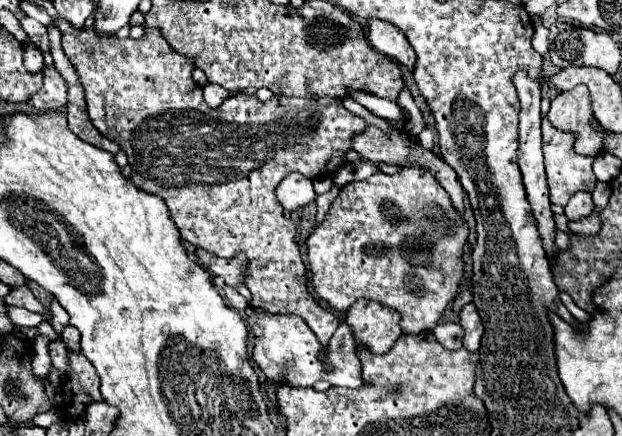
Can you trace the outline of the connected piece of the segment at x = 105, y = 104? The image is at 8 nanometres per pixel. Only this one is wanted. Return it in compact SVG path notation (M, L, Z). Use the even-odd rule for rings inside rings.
M91 30L63 34L63 52L73 58L73 66L81 74L87 112L93 126L127 152L133 168L131 182L165 200L181 238L225 258L231 258L239 250L245 252L251 262L247 278L247 288L253 294L251 306L271 314L295 314L309 324L319 342L327 344L337 330L339 320L317 304L305 286L307 268L295 242L297 228L285 220L283 208L275 198L275 188L291 172L301 172L307 178L335 174L335 170L345 164L345 152L351 150L351 134L361 130L365 120L347 112L337 98L313 100L273 96L269 102L261 102L257 96L237 94L223 100L217 110L211 110L191 76L193 62L187 56L173 52L159 30L145 32L141 40L97 36Z

